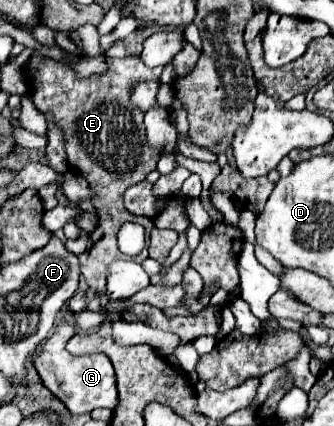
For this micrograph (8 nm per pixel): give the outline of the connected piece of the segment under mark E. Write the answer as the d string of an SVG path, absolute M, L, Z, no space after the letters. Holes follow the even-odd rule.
M34 52L26 70L36 108L40 112L54 112L54 118L64 130L68 164L84 174L92 190L92 204L100 216L100 226L90 234L90 244L86 252L80 254L80 270L88 286L100 294L106 292L106 266L110 262L120 258L142 262L148 256L146 250L142 250L138 256L122 254L118 250L116 234L124 222L142 224L146 230L146 238L152 232L152 220L126 212L122 204L122 192L132 184L144 180L152 170L156 170L156 164L160 160L160 152L148 146L146 128L142 122L144 112L130 102L130 88L138 82L158 80L162 68L146 68L142 60L134 56L110 58L108 64L110 70L106 74L78 80L70 66L42 58ZM66 84L74 84L74 88L66 88Z

